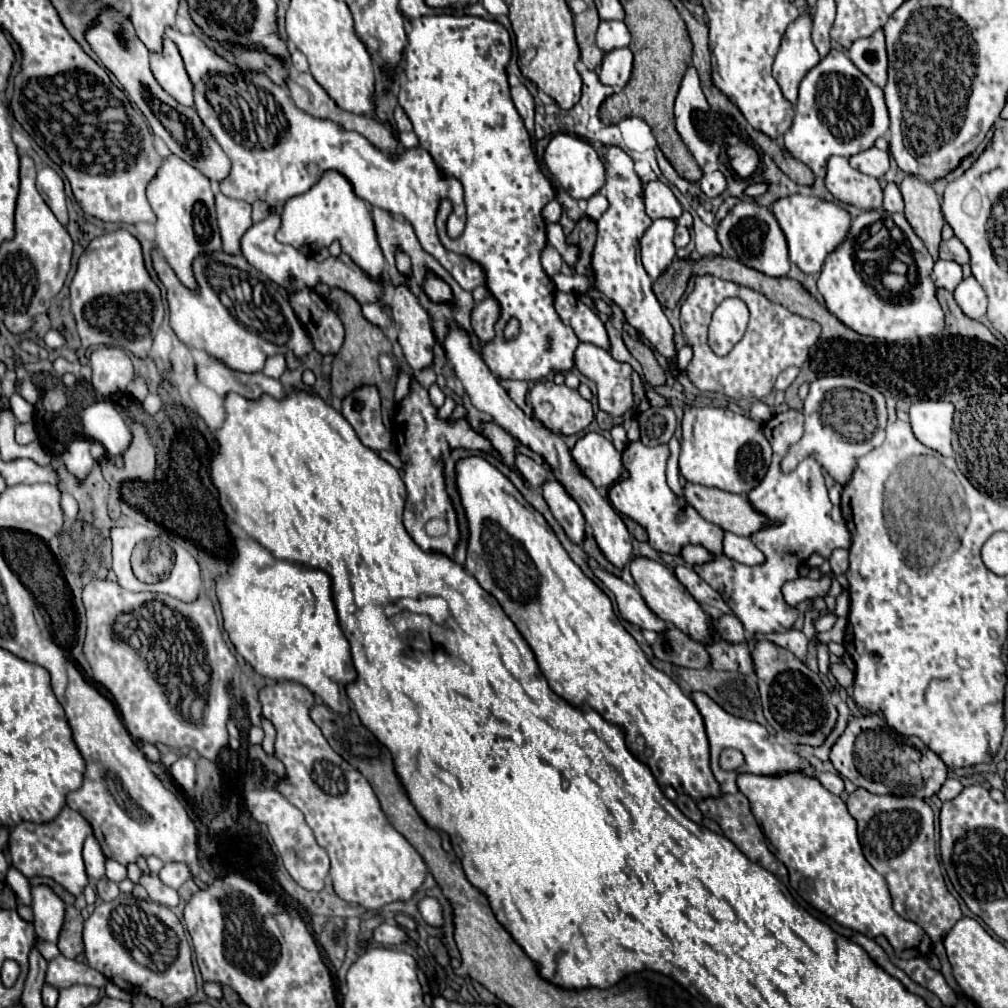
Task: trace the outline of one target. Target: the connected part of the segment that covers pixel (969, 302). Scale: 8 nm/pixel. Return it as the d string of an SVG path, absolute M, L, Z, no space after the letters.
M975 277L963 279L955 289L955 301L971 319L981 319L987 311L987 295Z

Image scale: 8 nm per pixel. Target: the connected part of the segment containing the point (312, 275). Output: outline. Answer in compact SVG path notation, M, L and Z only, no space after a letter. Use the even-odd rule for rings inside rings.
M271 213L265 221L253 223L253 227L241 239L243 257L255 269L259 269L263 275L267 275L271 281L279 283L287 291L289 289L301 289L303 285L315 287L317 283L325 283L329 287L339 287L339 289L351 293L361 305L377 303L377 301L383 299L383 295L385 295L385 279L373 279L371 275L365 275L365 271L361 271L361 267L357 267L349 259L349 255L341 253L339 257L329 257L329 259L317 263L313 257L305 257L303 253L295 251L293 247L279 243L275 239L275 231L277 229L279 229L279 213ZM291 279L295 279L295 281L291 281Z

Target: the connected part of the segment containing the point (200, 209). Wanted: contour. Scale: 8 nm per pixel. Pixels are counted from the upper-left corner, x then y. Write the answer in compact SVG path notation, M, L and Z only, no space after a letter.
M171 155L163 159L155 179L147 187L147 199L157 215L157 247L163 253L165 261L173 267L179 281L189 287L189 291L197 293L197 281L193 275L193 259L197 255L207 255L221 249L219 227L215 219L215 201L213 189L207 177L203 177L195 167Z

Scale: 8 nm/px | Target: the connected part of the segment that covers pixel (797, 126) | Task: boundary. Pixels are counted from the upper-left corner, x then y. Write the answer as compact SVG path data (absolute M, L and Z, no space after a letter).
M831 49L801 81L795 119L785 133L785 149L805 163L815 177L825 179L825 163L831 155L853 157L873 147L877 137L887 135L889 115L883 99L883 89L863 75L847 57L847 53Z

